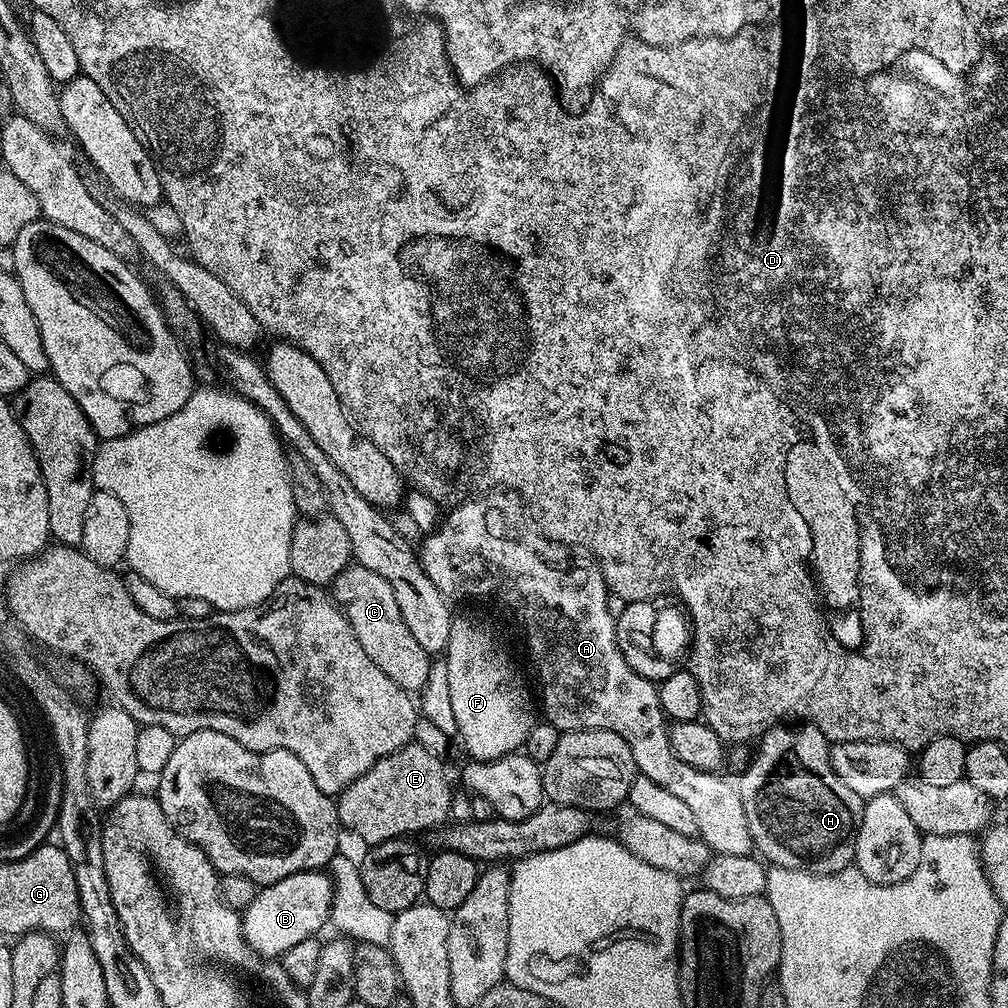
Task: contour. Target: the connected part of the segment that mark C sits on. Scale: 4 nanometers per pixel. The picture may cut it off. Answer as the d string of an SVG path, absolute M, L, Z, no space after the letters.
M353 562L332 581L330 596L346 614L354 634L358 634L362 650L366 650L367 656L374 661L374 666L378 666L378 670L382 670L386 678L398 682L402 690L410 694L420 694L434 669L434 660L410 634L390 582L366 566Z

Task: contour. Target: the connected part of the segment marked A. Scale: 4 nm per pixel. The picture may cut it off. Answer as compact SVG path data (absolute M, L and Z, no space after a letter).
M468 498L459 506L453 507L452 512L443 517L442 523L437 527L436 531L429 532L423 537L422 543L418 548L418 557L421 566L425 570L425 574L430 578L431 582L438 590L447 598L453 596L493 596L500 604L505 604L510 611L516 615L516 620L520 623L520 628L524 631L524 644L528 647L528 660L532 663L532 668L536 671L536 684L540 687L540 696L538 692L538 704L544 707L543 719L549 724L553 724L559 732L581 732L587 728L601 728L602 730L610 730L614 734L618 734L626 742L626 746L630 746L630 754L634 754L634 762L636 763L637 773L646 778L650 778L650 782L658 782L658 786L670 790L670 794L682 798L682 802L686 802L693 813L694 818L698 822L699 837L708 843L713 853L721 856L747 856L753 851L752 835L746 826L746 810L742 810L742 798L740 797L740 789L735 783L727 784L723 780L723 775L715 772L703 772L694 766L690 766L686 762L682 762L674 754L674 750L668 741L669 725L666 723L664 711L660 708L660 690L653 681L642 678L642 674L638 674L634 670L630 670L630 666L626 662L626 658L622 658L622 650L618 650L618 642L616 641L616 616L614 612L608 609L608 600L610 601L610 593L604 584L603 576L596 574L587 576L584 572L567 572L564 568L555 568L552 564L547 564L526 541L520 540L520 536L516 533L516 527L520 524L520 512L508 500L476 500L477 498Z

